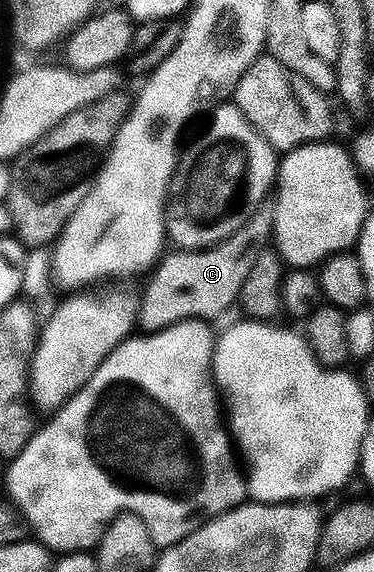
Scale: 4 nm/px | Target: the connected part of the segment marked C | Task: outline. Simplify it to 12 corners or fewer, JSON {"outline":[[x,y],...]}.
{"outline":[[275,210],[218,245],[165,252],[139,296],[139,328],[235,306],[269,248]]}

